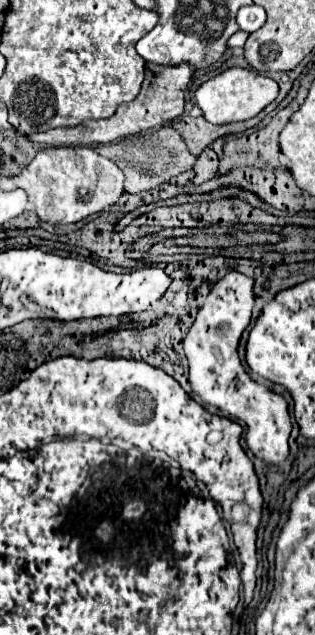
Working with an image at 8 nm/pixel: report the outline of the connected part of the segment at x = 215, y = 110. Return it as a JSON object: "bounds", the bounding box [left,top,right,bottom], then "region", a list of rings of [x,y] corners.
{"bounds":[195,68,279,126],"region":[[[229,68],[219,76],[203,82],[195,92],[195,100],[203,112],[203,118],[219,126],[219,124],[241,122],[257,116],[265,106],[269,106],[277,98],[277,94],[279,94],[279,86],[273,78],[267,78],[259,72],[245,68]]]}

